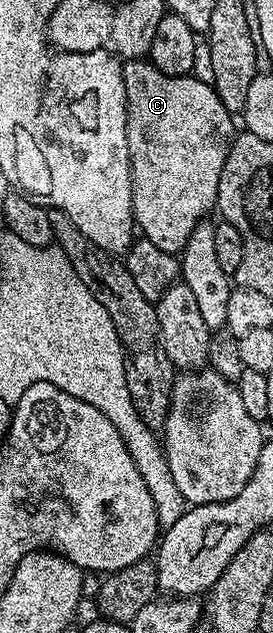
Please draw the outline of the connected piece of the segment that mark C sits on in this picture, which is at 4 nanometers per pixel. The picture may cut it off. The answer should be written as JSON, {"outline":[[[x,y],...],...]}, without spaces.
{"outline":[[[150,60],[125,61],[122,71],[128,101],[132,214],[139,233],[150,244],[179,255],[194,228],[216,210],[222,164],[238,126],[210,82],[164,74]]]}

